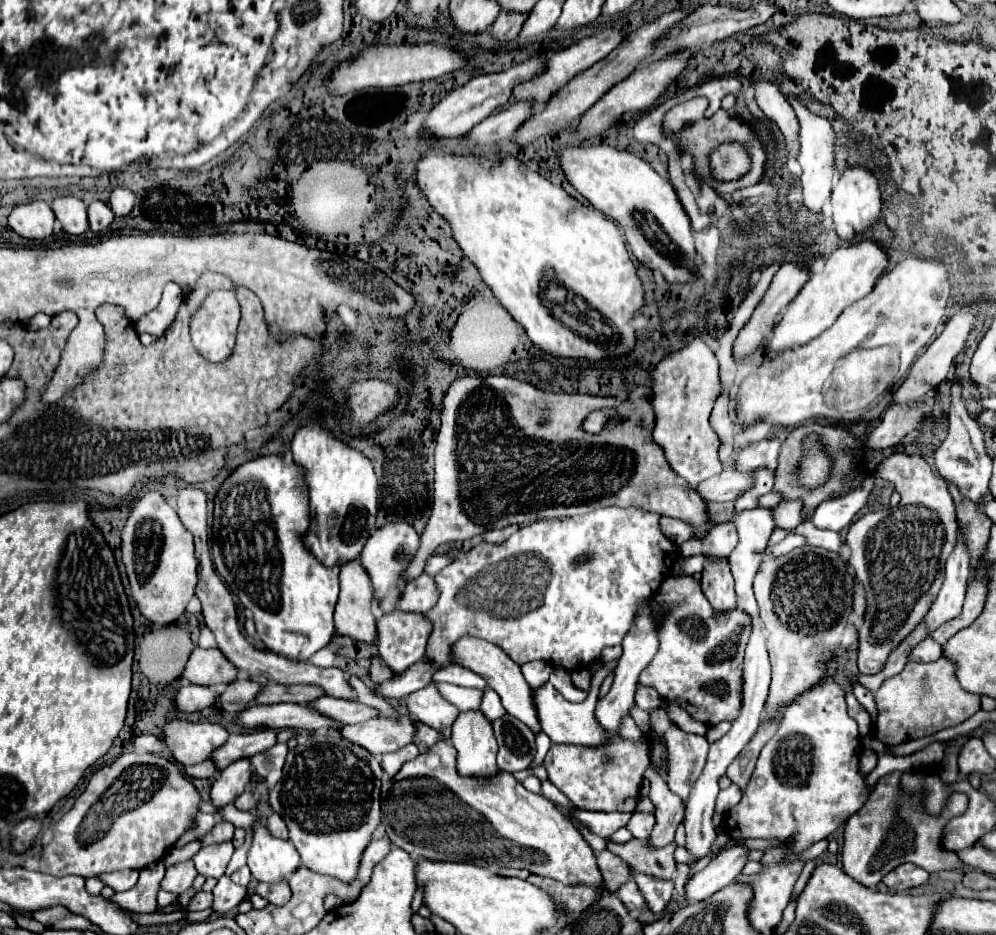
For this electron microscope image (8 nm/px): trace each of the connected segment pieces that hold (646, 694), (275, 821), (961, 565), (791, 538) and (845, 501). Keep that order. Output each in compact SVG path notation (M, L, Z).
M638 685L638 689L636 689L636 705L638 705L640 709L652 713L656 707L660 707L660 703L662 703L662 699L658 697L658 693L656 693L654 689L650 689L650 687L640 687L640 685Z
M272 813L270 817L268 817L268 829L270 829L270 833L274 835L274 837L278 837L278 839L288 839L288 829L286 829L286 825L284 825L284 821L282 821L282 817L280 815L276 815L276 813Z
M960 525L954 553L946 561L944 585L942 585L936 601L932 603L928 615L924 617L930 631L934 631L944 621L960 615L960 609L962 609L962 603L964 603L968 575L970 575L970 553L968 553L966 537L964 537L962 525Z
M788 535L782 543L766 549L766 553L768 555L784 555L784 553L790 553L792 549L796 549L796 547L802 547L802 545L806 545L804 537L800 537L800 535Z
M866 475L858 489L852 489L848 495L832 501L824 501L816 507L812 523L818 529L846 531L854 519L854 515L866 505L870 493L874 489L874 475Z

